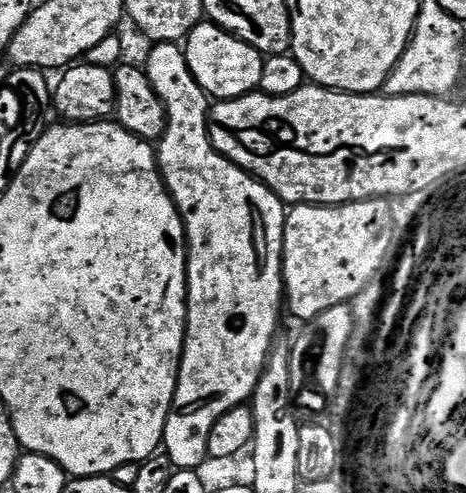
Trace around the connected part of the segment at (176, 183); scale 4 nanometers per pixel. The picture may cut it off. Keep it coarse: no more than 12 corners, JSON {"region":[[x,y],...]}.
{"region":[[175,43],[145,68],[187,232],[162,452],[208,460],[285,309],[285,202],[215,150]]}

